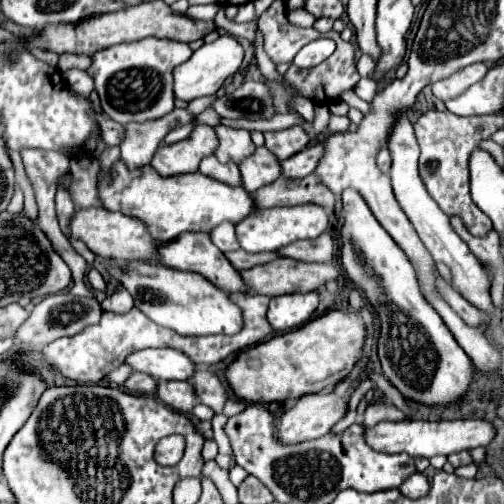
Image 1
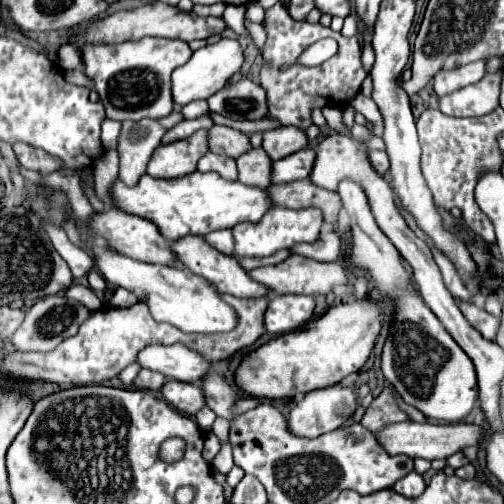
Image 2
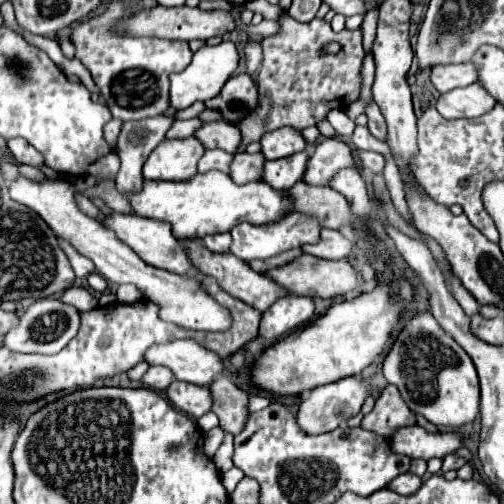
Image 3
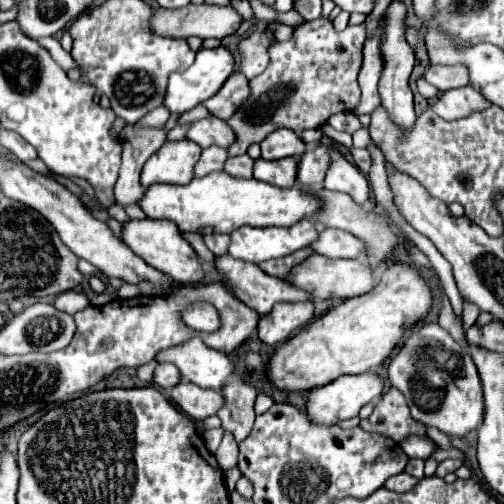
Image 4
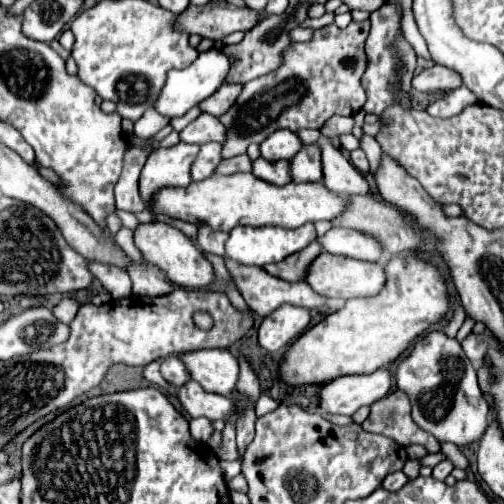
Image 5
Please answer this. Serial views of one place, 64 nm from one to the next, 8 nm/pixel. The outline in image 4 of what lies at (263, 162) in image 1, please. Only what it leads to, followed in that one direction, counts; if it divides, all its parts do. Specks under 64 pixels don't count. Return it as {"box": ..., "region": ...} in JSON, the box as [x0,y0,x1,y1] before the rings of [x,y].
{"box":[224,154,254,178],"region":[[[248,154],[236,156],[236,158],[228,158],[224,170],[232,176],[232,178],[252,178],[252,168],[254,168],[254,158],[250,158]]]}

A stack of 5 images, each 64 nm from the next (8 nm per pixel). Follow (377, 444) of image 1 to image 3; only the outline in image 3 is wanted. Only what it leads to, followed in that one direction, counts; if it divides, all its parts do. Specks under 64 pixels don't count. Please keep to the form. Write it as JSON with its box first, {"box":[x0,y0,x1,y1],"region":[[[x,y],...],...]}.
{"box":[390,424,464,460],"region":[[[414,424],[410,428],[398,428],[390,438],[390,446],[396,454],[430,460],[454,454],[462,446],[462,440],[464,436],[458,432],[428,432]]]}

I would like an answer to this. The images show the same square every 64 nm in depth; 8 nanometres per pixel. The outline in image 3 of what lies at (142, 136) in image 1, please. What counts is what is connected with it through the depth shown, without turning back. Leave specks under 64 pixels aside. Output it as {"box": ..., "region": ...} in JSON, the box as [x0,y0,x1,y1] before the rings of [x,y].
{"box":[116,116,174,194],"region":[[[174,116],[124,122],[116,146],[116,154],[120,156],[120,170],[116,174],[118,192],[126,194],[142,188],[142,166],[150,152],[164,140],[172,122]]]}

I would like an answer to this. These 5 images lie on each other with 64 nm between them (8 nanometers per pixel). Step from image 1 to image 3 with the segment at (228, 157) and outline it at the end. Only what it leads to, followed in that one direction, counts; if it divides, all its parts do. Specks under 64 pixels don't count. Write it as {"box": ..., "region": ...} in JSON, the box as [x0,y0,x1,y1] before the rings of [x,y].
{"box":[196,122,242,154],"region":[[[208,122],[196,132],[196,138],[206,148],[220,148],[230,154],[236,154],[242,144],[242,134],[228,122]]]}

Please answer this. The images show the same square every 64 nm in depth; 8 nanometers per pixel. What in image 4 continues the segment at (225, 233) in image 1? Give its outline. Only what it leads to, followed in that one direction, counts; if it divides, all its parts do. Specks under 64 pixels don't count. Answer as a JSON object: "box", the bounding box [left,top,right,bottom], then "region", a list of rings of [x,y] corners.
{"box":[204,234,230,256],"region":[[[208,234],[208,236],[204,236],[204,242],[214,256],[222,256],[228,252],[230,236],[228,234]]]}

